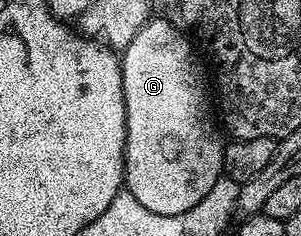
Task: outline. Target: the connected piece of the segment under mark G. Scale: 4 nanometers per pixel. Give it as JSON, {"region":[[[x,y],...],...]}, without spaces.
{"region":[[[153,16],[140,28],[138,35],[130,39],[120,57],[126,118],[122,185],[146,211],[158,211],[158,215],[182,215],[182,211],[190,211],[224,173],[225,142],[216,134],[214,105],[208,102],[204,77],[192,54],[193,42],[177,29],[170,22]]]}

